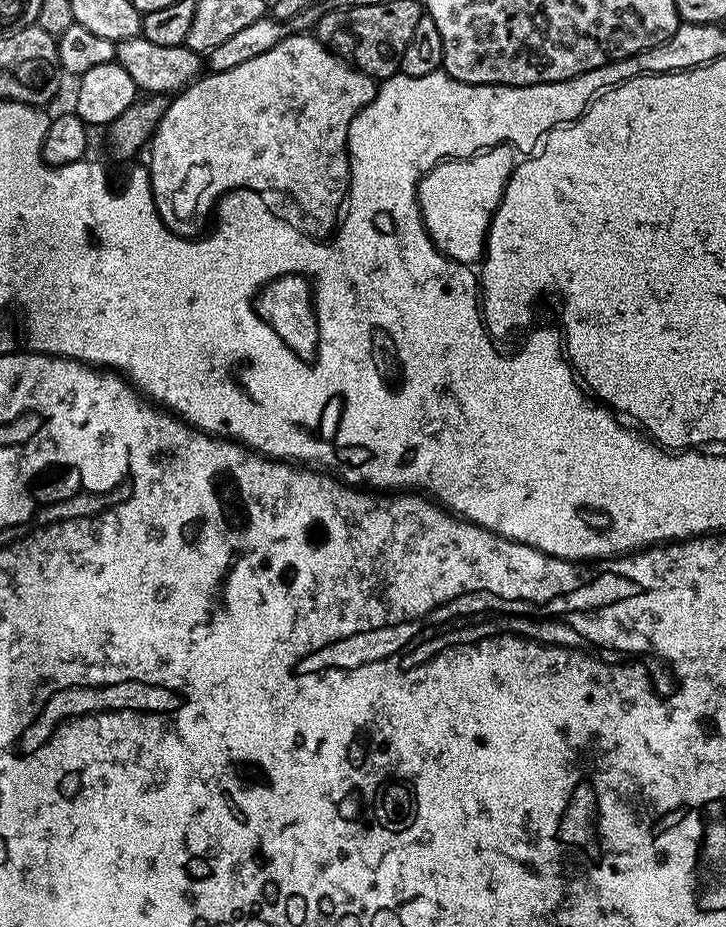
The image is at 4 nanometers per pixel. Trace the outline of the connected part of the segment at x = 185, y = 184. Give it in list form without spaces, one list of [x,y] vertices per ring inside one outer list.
[[[312,34],[285,35],[274,50],[250,58],[234,70],[201,75],[167,101],[164,116],[150,140],[152,157],[146,167],[158,214],[179,236],[192,238],[197,235],[192,224],[209,223],[224,193],[249,188],[261,194],[285,192],[318,227],[335,225],[348,195],[350,122],[376,96],[377,87],[377,81],[325,48]]]

